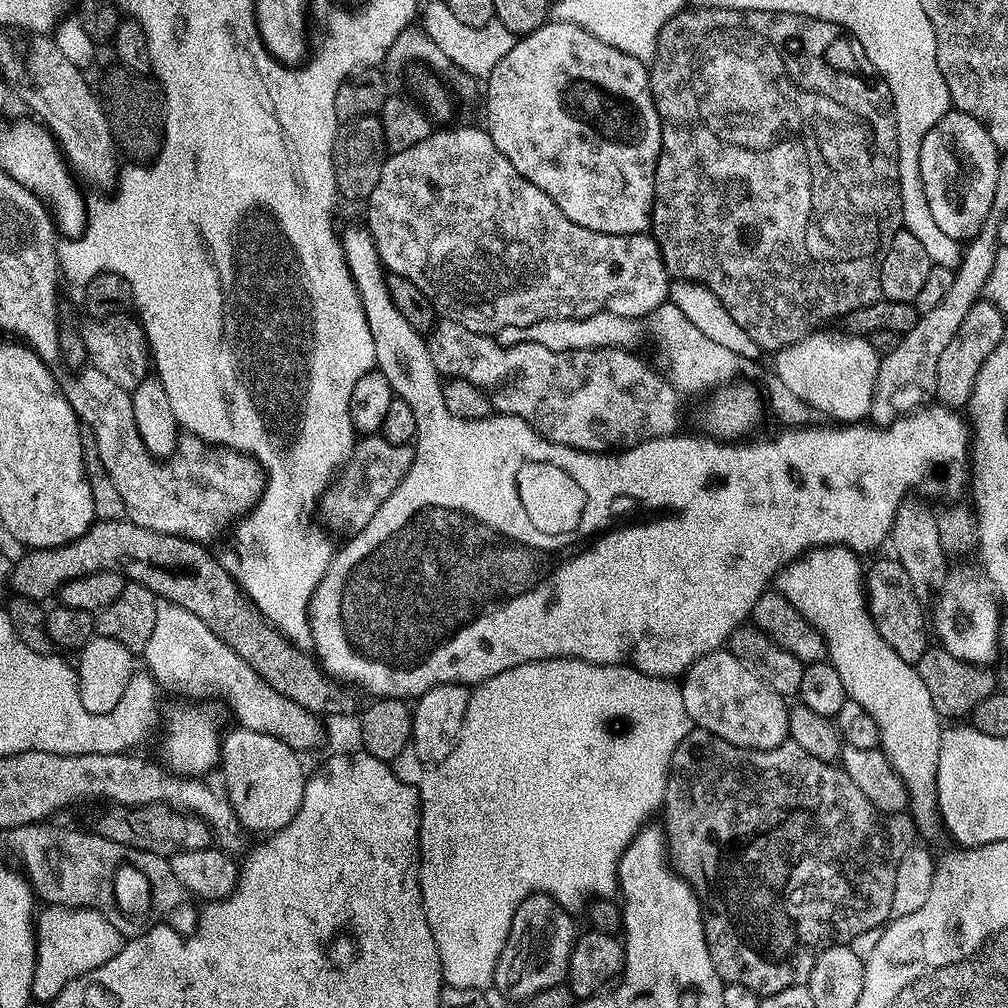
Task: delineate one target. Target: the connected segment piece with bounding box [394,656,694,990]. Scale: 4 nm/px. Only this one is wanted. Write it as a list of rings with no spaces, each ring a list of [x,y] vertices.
[[[568,656],[562,658],[554,658],[553,660],[535,660],[534,662],[526,662],[522,666],[514,666],[510,670],[502,670],[502,674],[494,674],[489,680],[484,680],[481,684],[475,685],[471,689],[468,705],[466,706],[466,718],[462,722],[462,730],[458,742],[454,746],[452,753],[444,760],[439,761],[429,772],[423,772],[422,761],[416,757],[416,753],[409,750],[404,752],[398,759],[394,761],[394,771],[397,779],[403,784],[413,785],[420,795],[420,897],[424,903],[424,913],[428,919],[430,930],[434,934],[434,942],[438,946],[438,954],[440,955],[440,965],[442,966],[442,974],[444,975],[444,984],[447,986],[466,986],[467,988],[487,989],[492,984],[494,978],[494,970],[498,958],[502,954],[502,946],[506,946],[506,938],[508,931],[512,925],[514,914],[518,910],[520,903],[526,897],[532,895],[533,892],[546,892],[549,896],[553,896],[559,904],[569,910],[575,908],[583,909],[588,901],[593,898],[608,898],[617,891],[618,881],[616,871],[620,865],[622,854],[628,849],[628,844],[633,840],[640,829],[649,823],[652,811],[659,809],[664,803],[664,791],[666,790],[666,782],[668,781],[668,767],[672,761],[674,750],[678,746],[678,742],[682,742],[682,738],[686,738],[686,734],[692,731],[694,725],[686,714],[686,706],[682,702],[682,690],[680,684],[675,679],[665,678],[662,676],[647,676],[642,674],[637,668],[627,664],[591,664],[585,660],[571,660]]]

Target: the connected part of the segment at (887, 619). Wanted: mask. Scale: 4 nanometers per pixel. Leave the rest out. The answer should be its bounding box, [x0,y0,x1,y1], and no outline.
[864,558,930,666]

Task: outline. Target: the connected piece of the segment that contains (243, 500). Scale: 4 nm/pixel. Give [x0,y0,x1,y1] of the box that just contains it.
[62,366,264,542]

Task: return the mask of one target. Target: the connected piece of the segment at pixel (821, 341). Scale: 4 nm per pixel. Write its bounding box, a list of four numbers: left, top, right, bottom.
[774,330,882,422]

